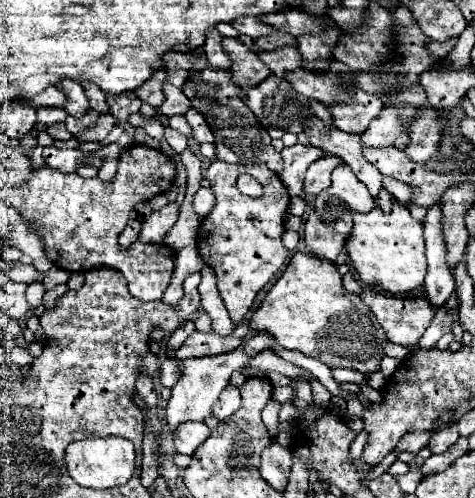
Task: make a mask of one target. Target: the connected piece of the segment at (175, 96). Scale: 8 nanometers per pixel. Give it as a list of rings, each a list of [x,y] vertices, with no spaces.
[[[164,82],[162,92],[164,92],[164,102],[160,106],[156,106],[156,112],[162,114],[162,116],[170,118],[170,116],[176,116],[176,114],[184,114],[192,106],[190,100],[182,94],[182,90],[172,86],[170,82]]]

